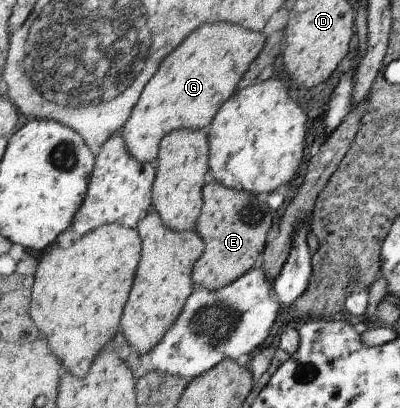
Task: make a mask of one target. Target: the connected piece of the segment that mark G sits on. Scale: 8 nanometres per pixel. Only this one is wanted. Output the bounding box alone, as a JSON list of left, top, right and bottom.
[124,23,264,163]

